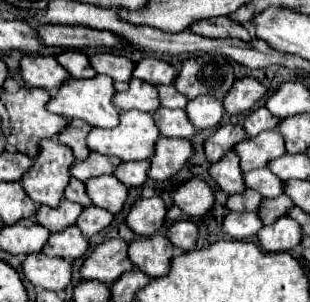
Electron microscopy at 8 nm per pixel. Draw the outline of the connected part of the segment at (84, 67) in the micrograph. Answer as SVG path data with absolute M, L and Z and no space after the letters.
M66 49L62 53L56 55L56 61L72 75L72 77L78 77L78 79L88 79L88 77L94 77L94 69L90 69L90 63L88 63L88 55L78 51L78 49Z

